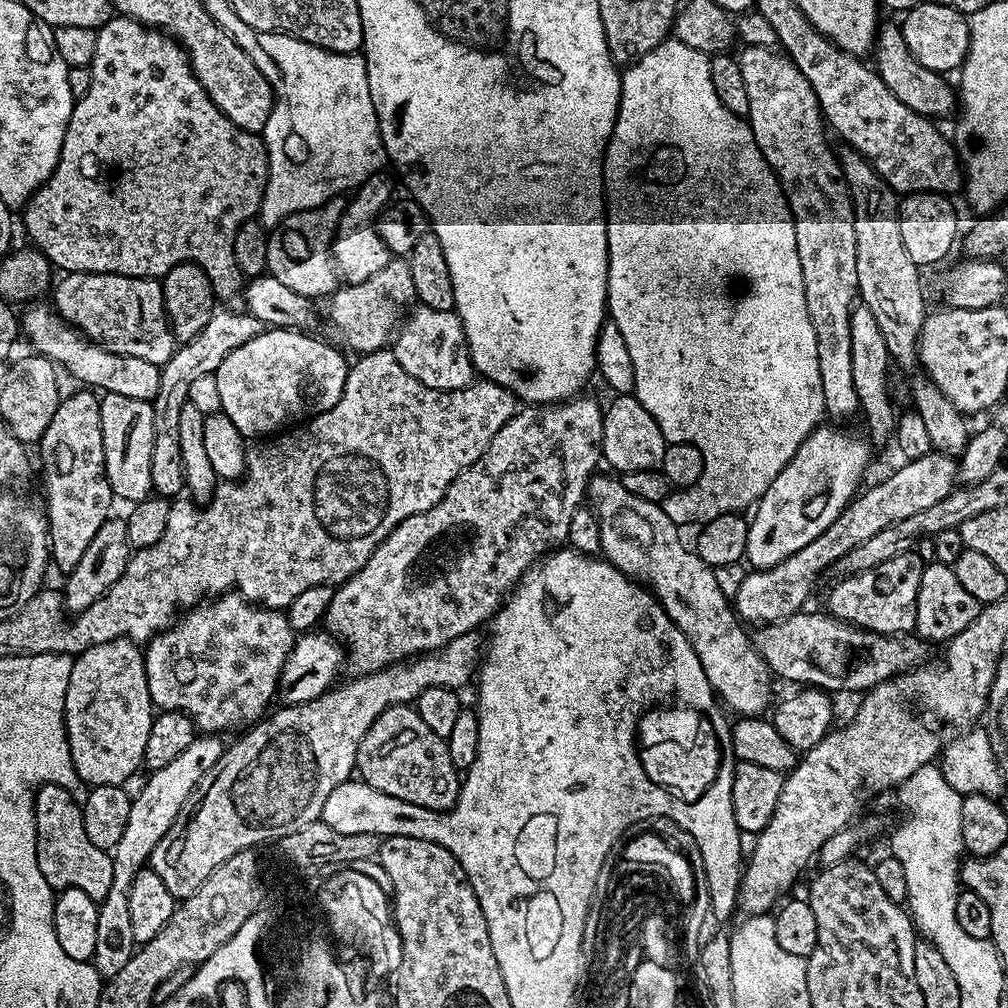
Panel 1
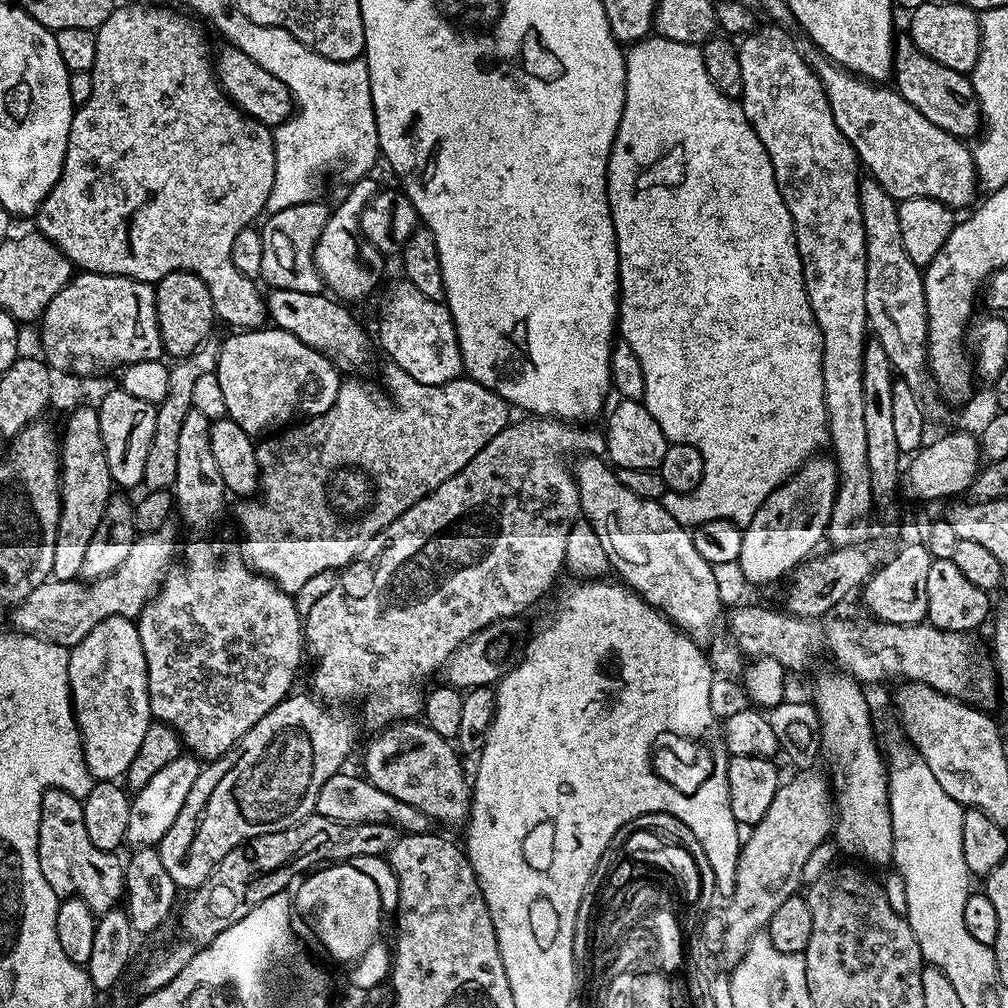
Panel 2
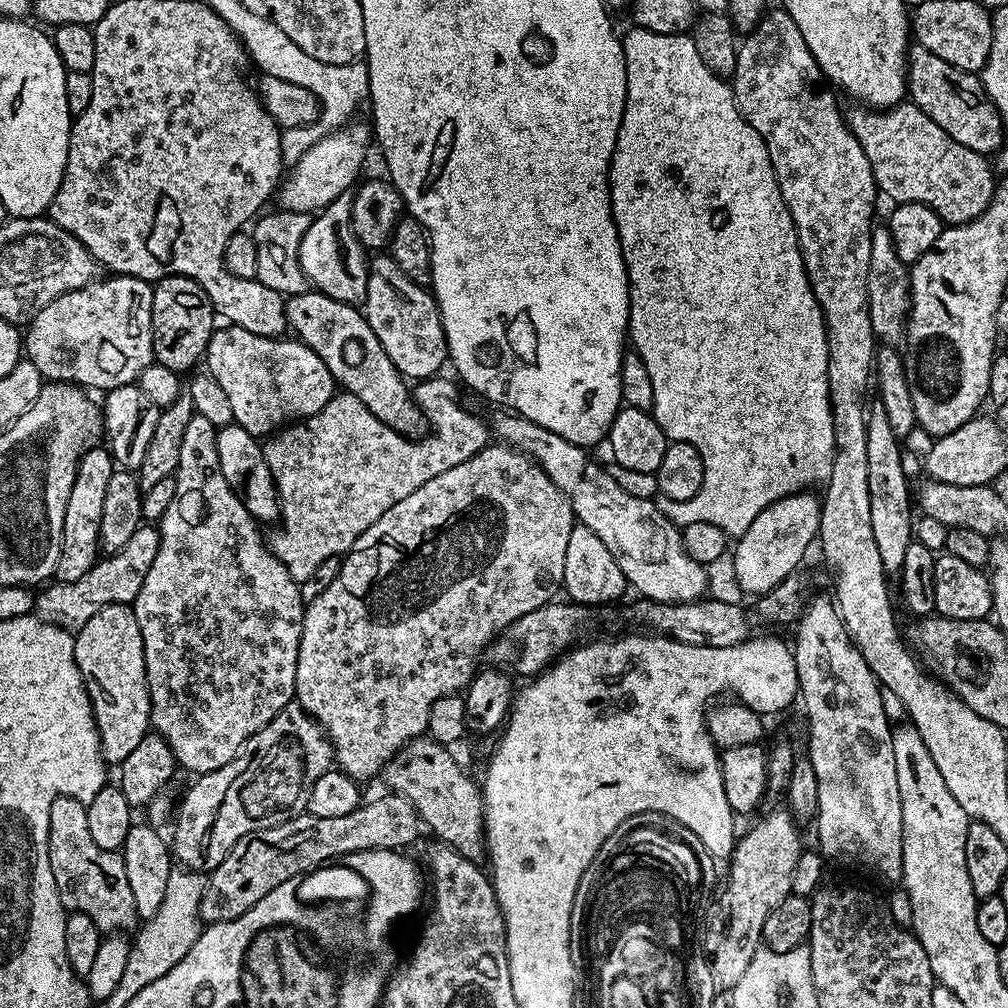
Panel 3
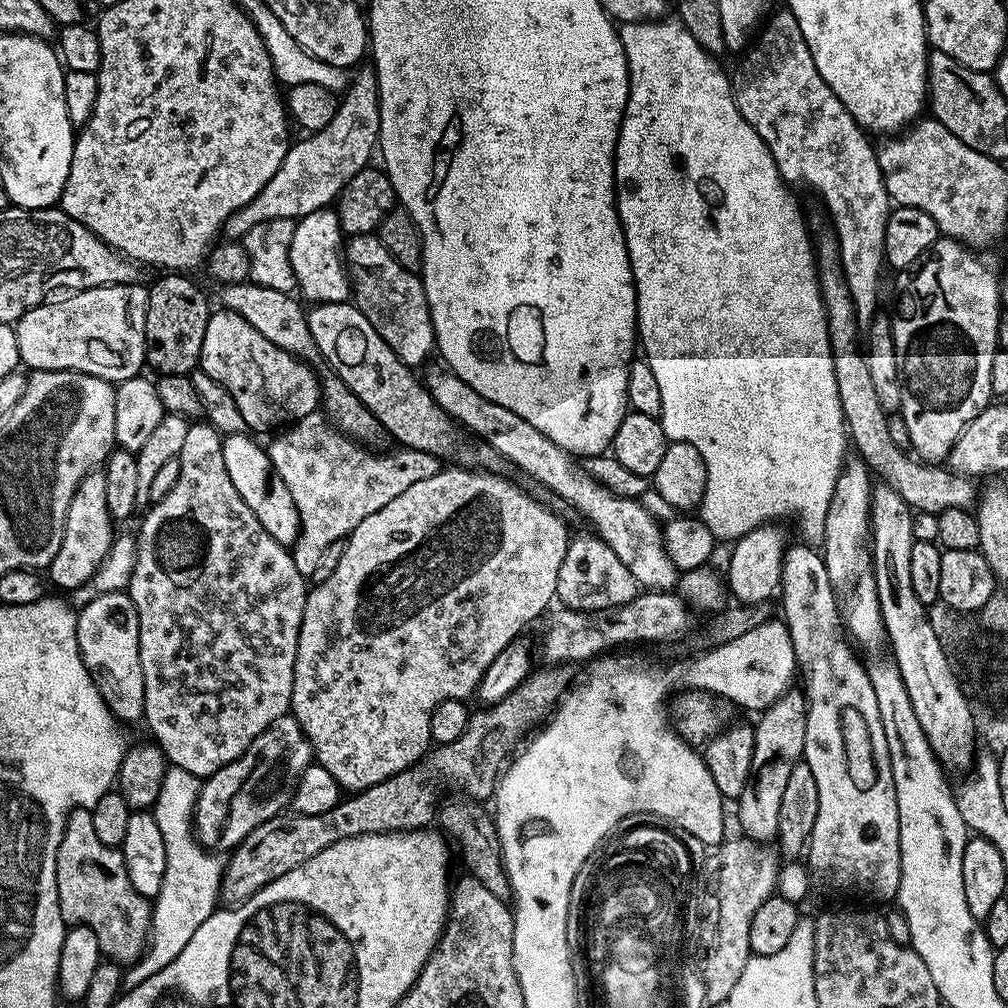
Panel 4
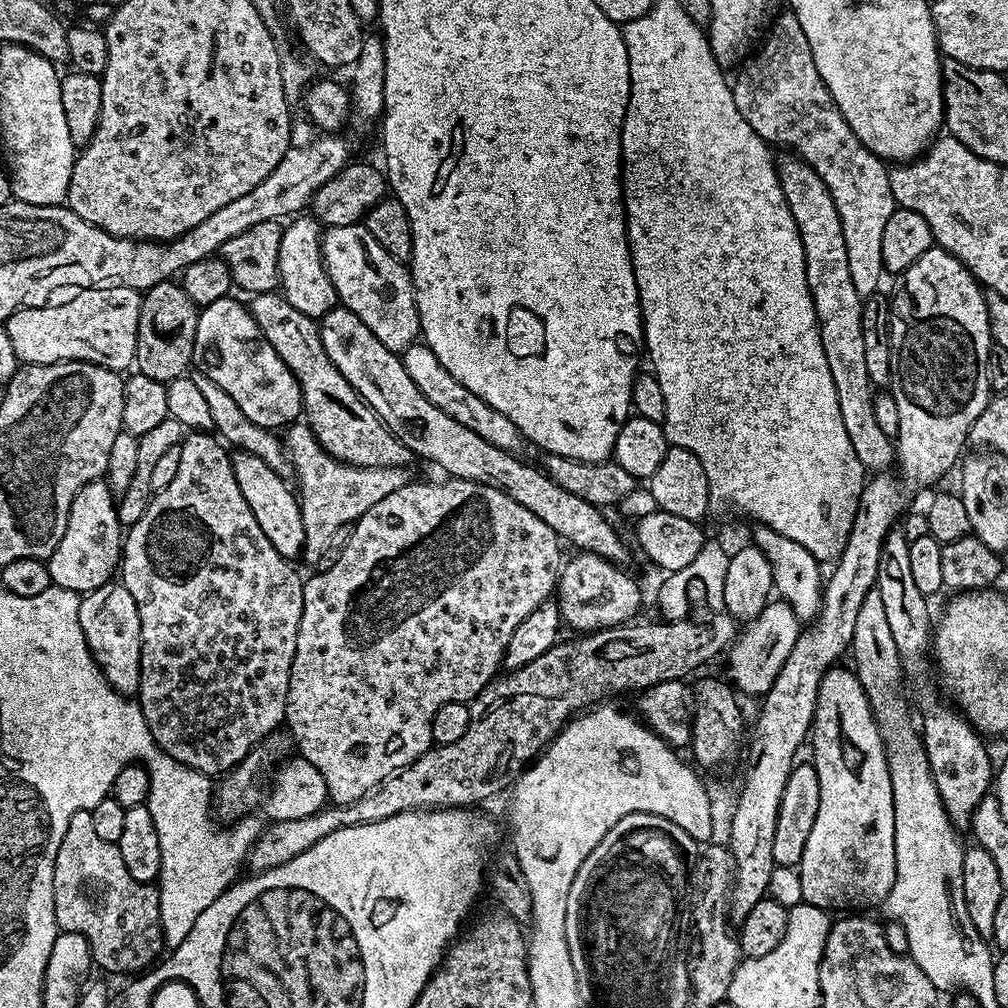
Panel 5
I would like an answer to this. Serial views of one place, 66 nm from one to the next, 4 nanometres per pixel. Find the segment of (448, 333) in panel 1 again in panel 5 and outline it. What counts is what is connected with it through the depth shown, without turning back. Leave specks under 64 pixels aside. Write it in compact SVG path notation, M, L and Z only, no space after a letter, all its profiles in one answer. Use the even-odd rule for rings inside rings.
M363 223L325 227L320 237L320 249L330 282L334 282L337 301L358 314L358 318L366 322L370 334L374 334L382 346L391 352L403 354L409 346L417 343L420 315L412 273L401 261L386 254L378 242L374 242L374 234L370 234Z

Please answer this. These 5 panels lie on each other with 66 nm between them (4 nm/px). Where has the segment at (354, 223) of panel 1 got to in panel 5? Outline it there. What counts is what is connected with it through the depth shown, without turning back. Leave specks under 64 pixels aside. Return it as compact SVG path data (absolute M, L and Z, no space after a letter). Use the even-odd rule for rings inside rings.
M300 214L283 225L282 246L278 246L279 291L290 302L290 306L302 310L311 320L319 321L338 301L334 282L330 282L320 249L322 225L311 214Z

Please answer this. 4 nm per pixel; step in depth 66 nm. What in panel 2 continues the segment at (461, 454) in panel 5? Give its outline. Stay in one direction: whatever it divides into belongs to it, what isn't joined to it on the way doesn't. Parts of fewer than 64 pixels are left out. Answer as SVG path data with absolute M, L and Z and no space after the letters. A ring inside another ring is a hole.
M273 288L267 293L266 303L271 323L275 327L294 334L306 346L318 350L341 373L356 374L371 358L372 344L364 333L364 328L347 312L341 301L320 292L302 290L282 290Z

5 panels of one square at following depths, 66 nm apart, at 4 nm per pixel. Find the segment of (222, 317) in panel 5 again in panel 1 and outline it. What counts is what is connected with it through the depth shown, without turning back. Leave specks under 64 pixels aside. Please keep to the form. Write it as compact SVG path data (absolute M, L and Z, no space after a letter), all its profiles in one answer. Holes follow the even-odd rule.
M269 327L262 334L250 338L238 350L226 354L222 366L214 373L218 382L220 411L224 412L238 426L245 438L268 438L305 418L311 418L330 410L338 398L342 398L342 386L346 386L346 374L350 364L339 347L331 348L320 340L300 330Z

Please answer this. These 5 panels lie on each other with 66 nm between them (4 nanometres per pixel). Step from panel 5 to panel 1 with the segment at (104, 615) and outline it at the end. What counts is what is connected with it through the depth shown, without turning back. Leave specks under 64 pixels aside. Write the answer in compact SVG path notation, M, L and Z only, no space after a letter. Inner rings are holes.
M127 638L111 640L90 646L85 652L79 653L72 662L64 703L64 727L68 730L68 745L77 777L81 781L85 780L88 786L127 785L127 780L136 771L141 771L153 715L154 705L148 689L144 653L137 641Z

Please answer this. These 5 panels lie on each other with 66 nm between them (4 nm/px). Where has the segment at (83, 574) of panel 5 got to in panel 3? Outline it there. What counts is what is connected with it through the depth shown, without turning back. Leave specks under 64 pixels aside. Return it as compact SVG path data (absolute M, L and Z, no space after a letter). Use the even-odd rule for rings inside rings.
M93 446L80 458L80 468L76 471L74 486L70 490L70 502L66 502L66 522L62 530L60 557L56 563L55 579L61 584L78 582L98 559L99 522L102 519L102 502L105 501L106 486L114 471L112 453L104 446Z

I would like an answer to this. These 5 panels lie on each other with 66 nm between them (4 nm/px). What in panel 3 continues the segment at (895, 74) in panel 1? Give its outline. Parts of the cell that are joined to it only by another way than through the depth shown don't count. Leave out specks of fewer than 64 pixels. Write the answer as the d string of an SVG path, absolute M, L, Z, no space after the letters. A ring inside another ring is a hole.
M913 43L908 50L908 91L911 103L917 104L927 116L934 118L954 142L962 142L975 152L995 154L1006 142L1006 126L1000 117L1000 111L994 106L990 94L984 88L984 81L977 73L958 70L930 54L921 44Z

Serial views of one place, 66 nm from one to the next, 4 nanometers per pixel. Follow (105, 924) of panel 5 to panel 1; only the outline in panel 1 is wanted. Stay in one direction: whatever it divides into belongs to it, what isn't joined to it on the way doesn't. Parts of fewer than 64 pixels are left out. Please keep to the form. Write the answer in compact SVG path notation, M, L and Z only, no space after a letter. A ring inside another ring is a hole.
M44 784L35 793L35 818L36 818L36 853L38 854L38 870L46 878L46 882L53 890L77 888L86 890L90 898L97 902L104 900L110 894L110 884L114 882L114 866L109 853L103 852L90 838L86 838L84 829L84 809L79 799L72 797L69 789L57 784Z

